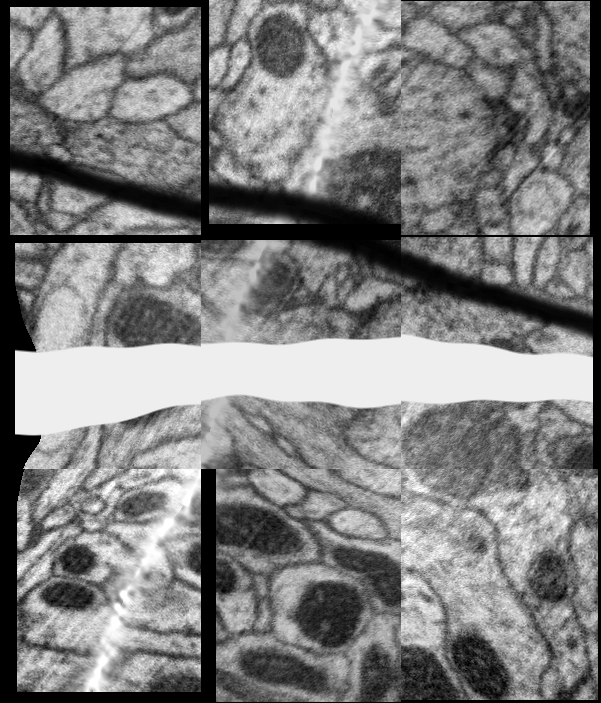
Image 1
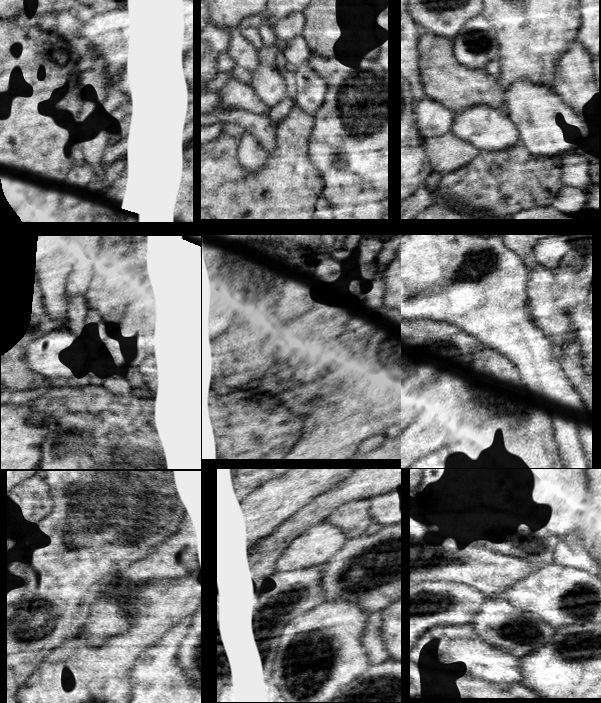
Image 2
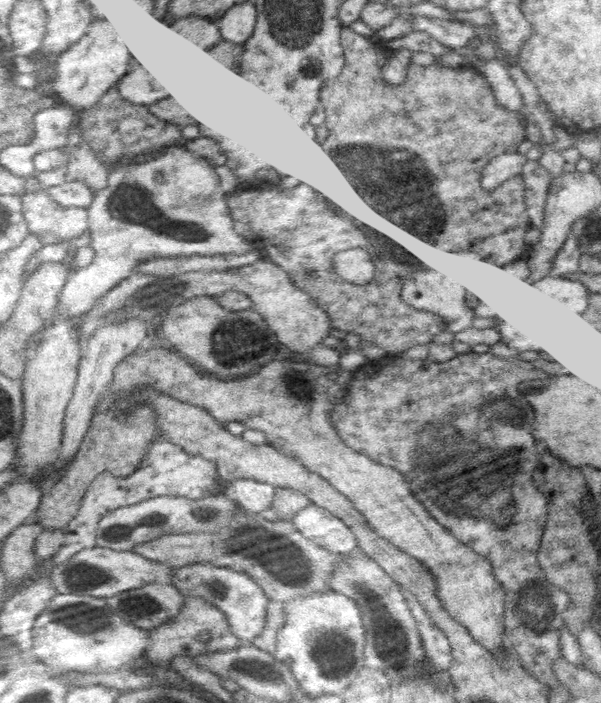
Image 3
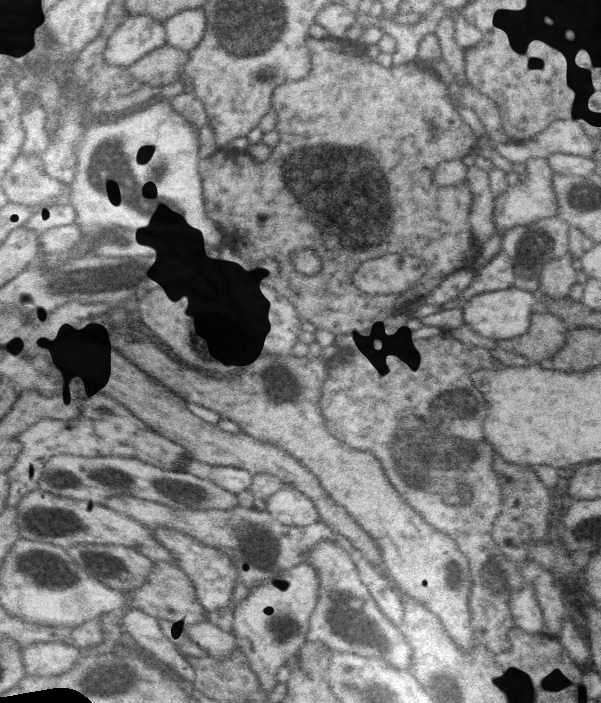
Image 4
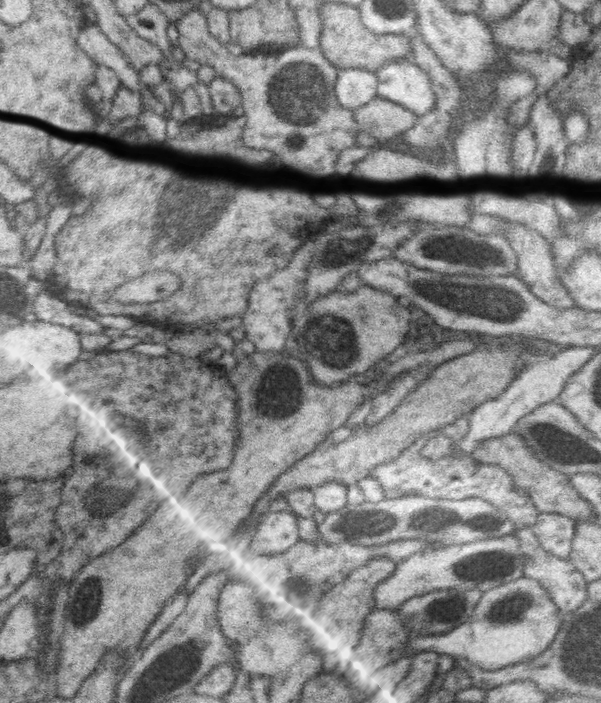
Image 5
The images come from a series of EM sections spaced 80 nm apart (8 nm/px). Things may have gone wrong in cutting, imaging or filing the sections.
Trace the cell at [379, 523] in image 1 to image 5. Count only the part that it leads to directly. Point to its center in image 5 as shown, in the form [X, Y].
[277, 532]

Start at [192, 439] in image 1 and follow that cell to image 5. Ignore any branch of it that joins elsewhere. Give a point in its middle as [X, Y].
[451, 477]

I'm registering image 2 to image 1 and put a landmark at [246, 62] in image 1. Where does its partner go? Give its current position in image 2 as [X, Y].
[407, 120]

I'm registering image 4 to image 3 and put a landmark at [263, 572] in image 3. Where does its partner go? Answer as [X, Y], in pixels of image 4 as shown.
[229, 549]

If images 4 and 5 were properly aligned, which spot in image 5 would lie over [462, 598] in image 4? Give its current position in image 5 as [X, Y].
[76, 626]

